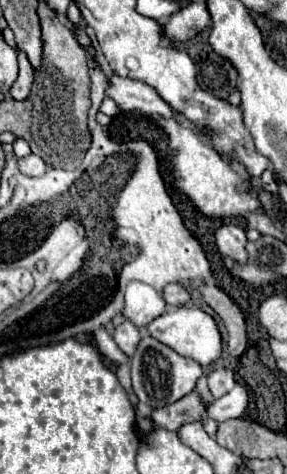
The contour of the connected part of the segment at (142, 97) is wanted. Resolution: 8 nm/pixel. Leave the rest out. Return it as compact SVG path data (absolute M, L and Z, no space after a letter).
M111 74L107 96L111 96L123 110L139 110L143 114L179 118L179 114L175 114L151 86L131 78L121 78L117 74Z

